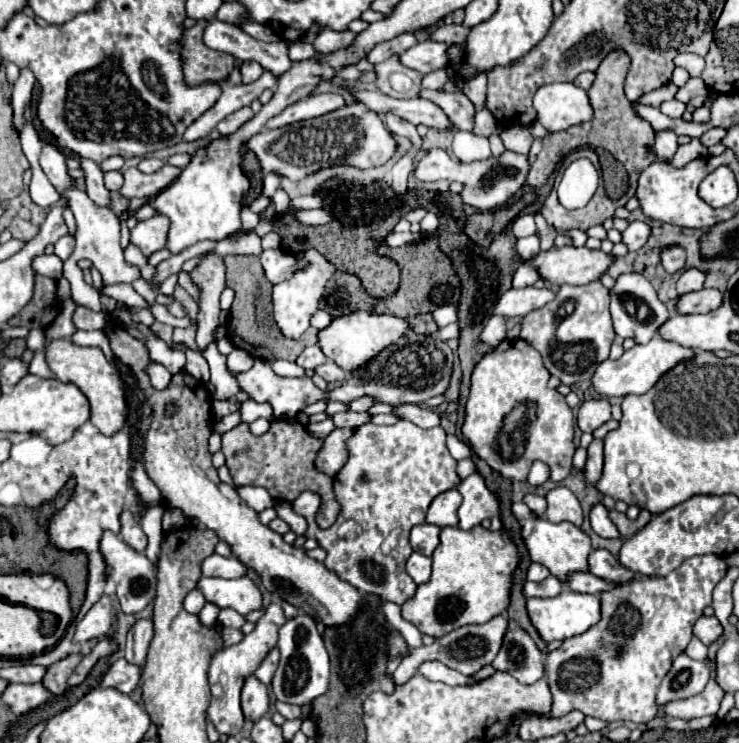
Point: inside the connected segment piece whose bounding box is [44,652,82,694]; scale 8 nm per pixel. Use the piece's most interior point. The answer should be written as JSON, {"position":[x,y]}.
{"position":[55,680]}

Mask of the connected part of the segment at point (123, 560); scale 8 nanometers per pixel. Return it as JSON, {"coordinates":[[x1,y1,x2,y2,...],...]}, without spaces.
{"coordinates":[[104,532,100,540,100,550,108,564,108,574,116,582,116,596,126,614,138,614,142,612,156,596,156,574,154,564,142,554,120,542,112,532]]}

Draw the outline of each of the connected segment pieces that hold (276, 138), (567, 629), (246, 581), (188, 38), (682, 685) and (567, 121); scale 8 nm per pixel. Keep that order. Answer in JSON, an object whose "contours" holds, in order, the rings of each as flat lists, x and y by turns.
{"contours":[[[348,104,336,112,282,126,276,130,262,128,246,144,252,150,262,166,262,174,274,172,290,180,302,180,322,168,330,166,354,166,354,168,376,168,386,164,398,144,386,124,380,120,378,112,364,108,364,104]],[[564,590,556,598,528,598,526,606,528,606,530,620,532,620,534,628,538,630,538,634,544,642,566,640,566,638,578,636,600,620,600,600,598,600,598,596,578,594,578,592,572,592,572,590]],[[248,576,236,580,200,578,198,588,206,596,206,600,214,602,218,608,232,608,242,616,262,606,262,592]],[[198,20,194,28,188,28,184,34,184,76,188,84,200,84,204,80,224,80,232,68,234,58,226,52,210,50,202,42,204,24,208,20]],[[680,654,670,672,664,676,658,692,656,692,656,706,658,706,658,718,664,716,664,704,672,700,684,700,700,694,710,680,710,670,706,662,698,662,688,658,686,654]],[[570,82,542,86,534,96,534,108,538,112,538,122,548,132,568,130,594,116,588,94]]]}

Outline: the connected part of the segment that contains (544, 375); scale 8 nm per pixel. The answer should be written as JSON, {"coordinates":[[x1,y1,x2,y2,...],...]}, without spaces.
{"coordinates":[[504,340,490,354,486,354,472,372,472,388,466,402,466,420,462,426,462,434,468,438,472,450,488,462,488,466,500,472,504,478,526,480,530,464,534,460,542,460,550,466,550,480,560,482,572,472,572,456,574,456,574,414,566,406,564,396,552,388,548,388,548,370,542,364,540,354,524,340]]}

